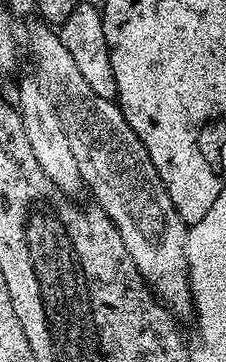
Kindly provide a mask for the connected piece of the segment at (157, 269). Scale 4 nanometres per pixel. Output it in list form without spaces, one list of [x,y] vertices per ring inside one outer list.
[[[40,23],[40,26],[29,35],[28,41],[32,44],[32,57],[40,68],[39,76],[46,86],[46,92],[56,104],[56,110],[62,119],[62,127],[66,127],[66,135],[70,135],[70,148],[78,158],[78,171],[82,175],[85,186],[89,190],[92,188],[92,193],[96,196],[95,204],[114,223],[114,227],[118,227],[118,235],[122,235],[122,243],[126,243],[126,251],[130,251],[130,259],[134,259],[138,271],[144,277],[144,282],[156,294],[160,304],[166,306],[177,319],[191,318],[194,306],[186,259],[189,226],[185,225],[182,215],[178,215],[174,203],[170,201],[170,195],[142,139],[138,139],[138,135],[124,118],[119,104],[111,97],[98,95],[90,87],[90,83],[86,83],[82,71],[78,71],[78,63],[74,63],[74,55],[70,55],[70,51],[55,28]]]

